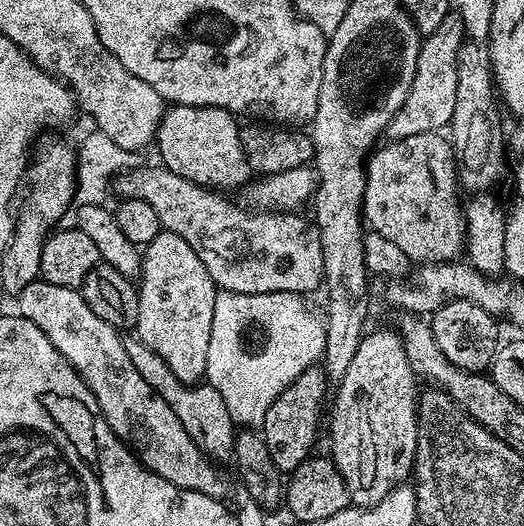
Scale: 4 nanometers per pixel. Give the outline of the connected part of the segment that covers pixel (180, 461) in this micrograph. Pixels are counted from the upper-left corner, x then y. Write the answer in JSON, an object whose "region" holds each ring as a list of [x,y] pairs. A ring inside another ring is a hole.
{"region":[[[40,278],[21,290],[17,303],[18,315],[25,317],[36,332],[40,332],[44,340],[48,340],[51,347],[71,363],[85,386],[89,386],[93,398],[97,398],[99,412],[115,437],[123,441],[149,471],[165,478],[165,482],[173,482],[173,486],[182,492],[193,490],[197,494],[212,496],[214,500],[226,497],[227,484],[215,469],[218,467],[211,457],[202,452],[193,438],[189,438],[177,414],[169,410],[169,402],[165,402],[165,398],[161,398],[161,394],[137,374],[137,366],[133,366],[129,354],[125,354],[123,336],[109,326],[109,322],[97,318],[97,314],[89,310],[89,302],[85,302],[80,289],[53,286],[53,282]]]}

